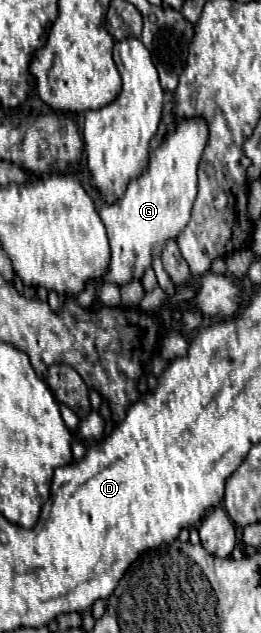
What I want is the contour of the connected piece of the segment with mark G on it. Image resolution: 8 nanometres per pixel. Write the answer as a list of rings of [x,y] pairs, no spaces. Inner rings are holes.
[[[186,118],[180,120],[156,148],[150,150],[148,168],[136,178],[130,180],[120,204],[108,206],[102,204],[98,208],[100,218],[108,230],[112,260],[108,266],[108,274],[96,282],[90,282],[82,296],[76,298],[78,306],[90,308],[96,298],[96,286],[102,282],[116,282],[126,284],[132,278],[142,278],[144,270],[152,266],[154,256],[160,256],[168,240],[176,240],[178,234],[188,224],[192,204],[196,200],[196,186],[198,186],[198,162],[202,158],[204,146],[208,142],[208,122],[206,118]]]

